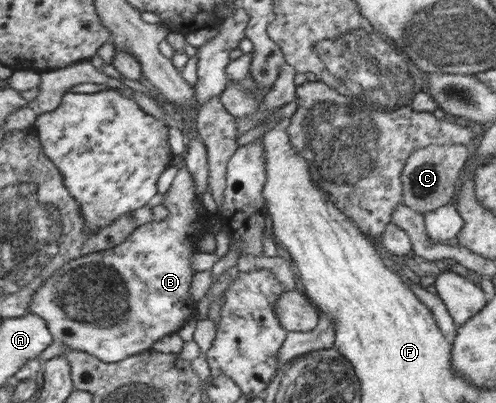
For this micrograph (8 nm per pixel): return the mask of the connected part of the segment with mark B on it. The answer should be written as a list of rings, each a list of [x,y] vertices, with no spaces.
[[[186,167],[179,169],[162,202],[169,212],[165,219],[139,226],[136,233],[120,246],[81,256],[64,264],[33,297],[30,314],[41,315],[48,322],[55,340],[67,344],[71,350],[97,355],[108,363],[124,361],[143,353],[163,337],[179,332],[194,316],[197,308],[198,300],[193,300],[191,296],[196,273],[192,260],[198,252],[195,241],[208,233],[210,219],[214,216],[209,210],[198,209],[197,187],[189,170]]]

